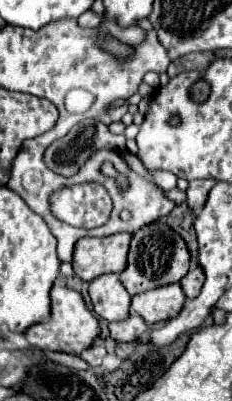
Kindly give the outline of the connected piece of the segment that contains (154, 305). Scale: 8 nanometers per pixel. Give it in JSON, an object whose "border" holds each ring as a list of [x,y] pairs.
{"border":[[[171,283],[165,287],[155,287],[143,293],[133,295],[131,311],[141,315],[147,323],[159,323],[175,317],[185,303],[185,293],[179,283]]]}

